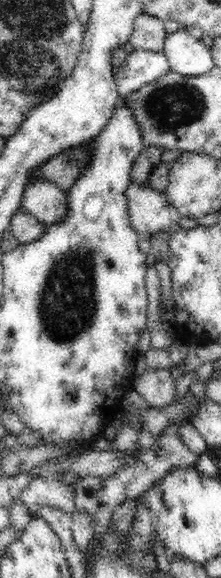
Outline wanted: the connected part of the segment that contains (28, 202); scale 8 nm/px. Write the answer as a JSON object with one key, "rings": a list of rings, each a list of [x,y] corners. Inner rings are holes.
{"rings":[[[44,178],[26,184],[20,206],[45,226],[62,222],[68,216],[66,191]]]}

